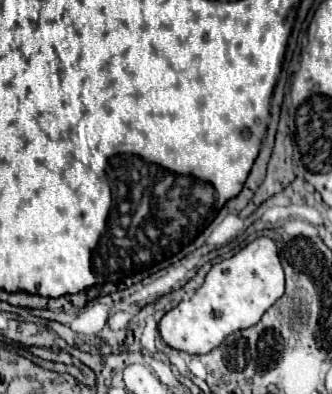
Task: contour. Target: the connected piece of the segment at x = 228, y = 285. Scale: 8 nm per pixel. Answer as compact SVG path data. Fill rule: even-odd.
M257 238L235 256L215 264L205 284L191 300L179 302L161 322L159 332L167 346L187 354L207 354L217 348L229 334L251 328L283 296L285 274L271 238Z

